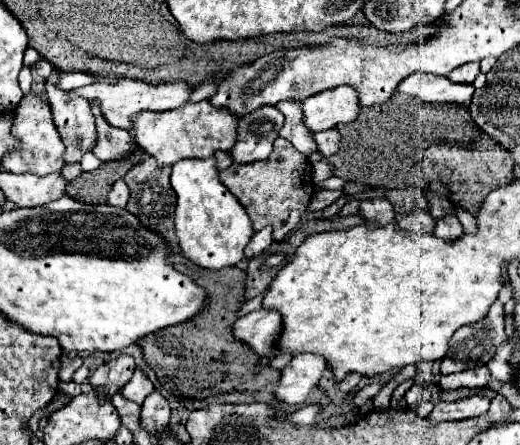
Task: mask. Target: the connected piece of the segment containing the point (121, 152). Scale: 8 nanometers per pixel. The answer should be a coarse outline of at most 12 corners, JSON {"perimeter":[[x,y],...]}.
{"perimeter":[[97,104],[97,146],[93,154],[101,162],[129,160],[137,148],[127,130],[101,120]]}

